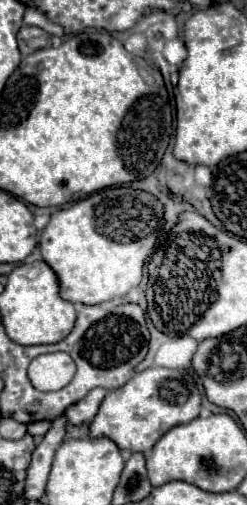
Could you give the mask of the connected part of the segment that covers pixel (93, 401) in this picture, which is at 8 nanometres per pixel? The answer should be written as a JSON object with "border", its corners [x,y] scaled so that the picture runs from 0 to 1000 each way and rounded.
{"border":[[[372,770],[332,794],[300,798],[283,810],[259,814],[267,838],[291,846],[324,846],[324,842],[364,838],[381,830],[381,822],[397,818],[397,806],[405,806],[429,778],[437,778],[429,770]]]}

